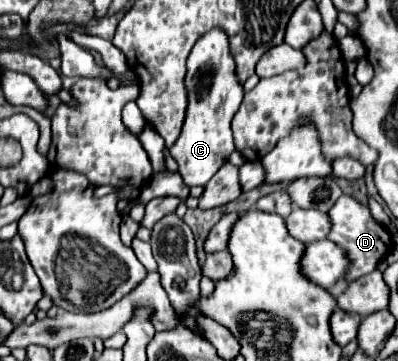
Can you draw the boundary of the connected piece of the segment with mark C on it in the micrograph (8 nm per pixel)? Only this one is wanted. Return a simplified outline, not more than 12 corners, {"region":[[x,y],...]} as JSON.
{"region":[[225,30],[187,58],[185,122],[169,152],[205,186],[235,150],[243,100]]}

